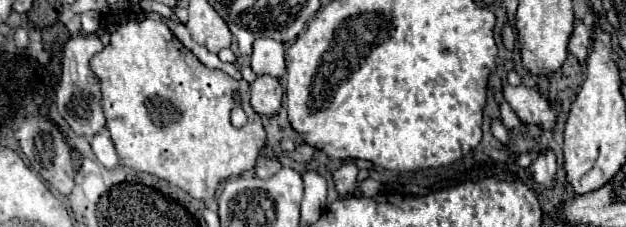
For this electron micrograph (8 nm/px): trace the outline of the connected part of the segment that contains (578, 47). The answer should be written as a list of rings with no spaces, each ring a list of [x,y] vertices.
[[[577,22],[575,30],[571,34],[569,52],[579,60],[581,66],[585,64],[585,60],[589,56],[589,46],[591,46],[591,26],[585,26],[585,24]]]

